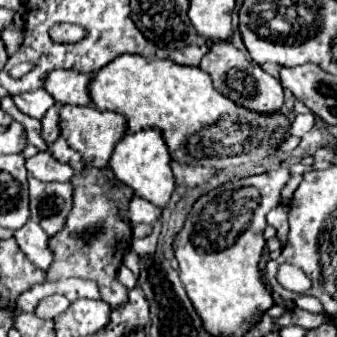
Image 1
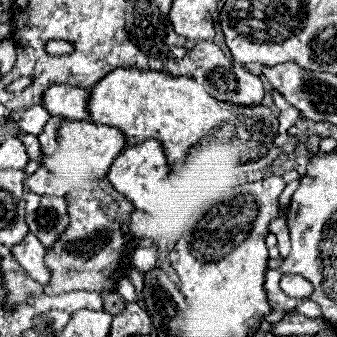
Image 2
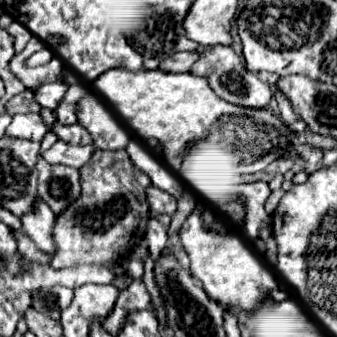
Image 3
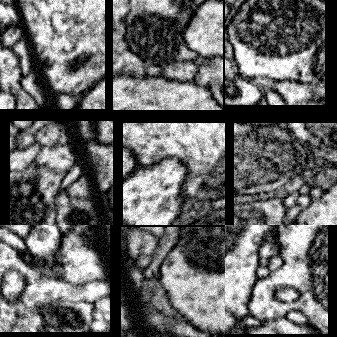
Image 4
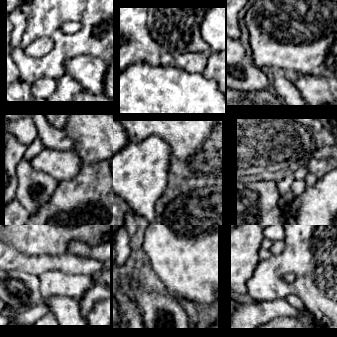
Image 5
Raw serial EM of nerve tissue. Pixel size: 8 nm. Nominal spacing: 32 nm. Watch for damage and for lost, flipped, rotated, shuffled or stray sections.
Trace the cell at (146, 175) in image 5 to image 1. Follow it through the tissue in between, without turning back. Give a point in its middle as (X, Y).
(141, 160)

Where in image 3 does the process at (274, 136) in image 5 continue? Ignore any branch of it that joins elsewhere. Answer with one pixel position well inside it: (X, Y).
(204, 137)

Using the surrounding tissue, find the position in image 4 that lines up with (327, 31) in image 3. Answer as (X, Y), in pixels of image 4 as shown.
(318, 35)

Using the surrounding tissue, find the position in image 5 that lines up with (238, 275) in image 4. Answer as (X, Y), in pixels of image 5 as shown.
(241, 253)

